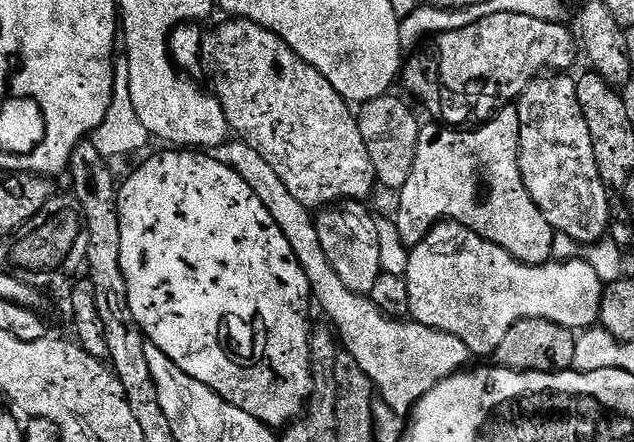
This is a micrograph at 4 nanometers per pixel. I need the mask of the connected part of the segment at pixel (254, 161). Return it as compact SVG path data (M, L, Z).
M236 139L225 146L224 159L255 192L272 219L276 219L280 231L284 231L284 239L288 239L288 247L292 247L292 255L296 255L300 267L304 267L304 275L308 275L313 300L317 304L319 301L323 311L334 320L333 328L341 348L354 356L356 363L360 363L360 371L370 377L377 396L388 403L392 411L409 414L420 403L420 399L432 391L432 387L469 366L466 364L472 360L470 348L456 339L456 335L436 331L413 319L385 317L370 302L369 296L354 294L340 281L340 275L324 255L311 210L293 198L288 187L281 182L280 175L258 151Z

